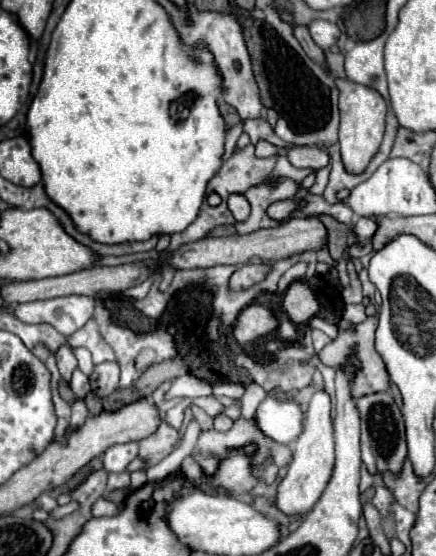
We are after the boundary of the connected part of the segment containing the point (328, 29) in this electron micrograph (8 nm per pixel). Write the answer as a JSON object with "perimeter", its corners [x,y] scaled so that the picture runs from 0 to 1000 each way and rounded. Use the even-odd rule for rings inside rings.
{"perimeter":[[[722,36],[709,43],[709,58],[713,58],[713,68],[722,72],[727,83],[736,83],[741,90],[755,90],[759,83],[773,79],[778,72],[778,50],[773,43],[764,40],[745,40],[745,36]]]}

